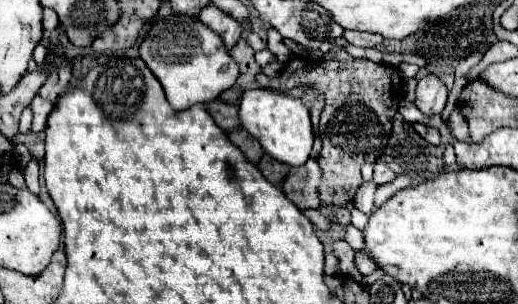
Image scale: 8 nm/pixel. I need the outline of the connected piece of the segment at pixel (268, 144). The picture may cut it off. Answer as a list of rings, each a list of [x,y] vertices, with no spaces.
[[[250,89],[240,99],[240,125],[260,141],[262,149],[270,157],[282,163],[298,167],[304,165],[310,157],[314,133],[310,113],[302,99],[294,99],[284,93],[274,93],[268,89]]]

